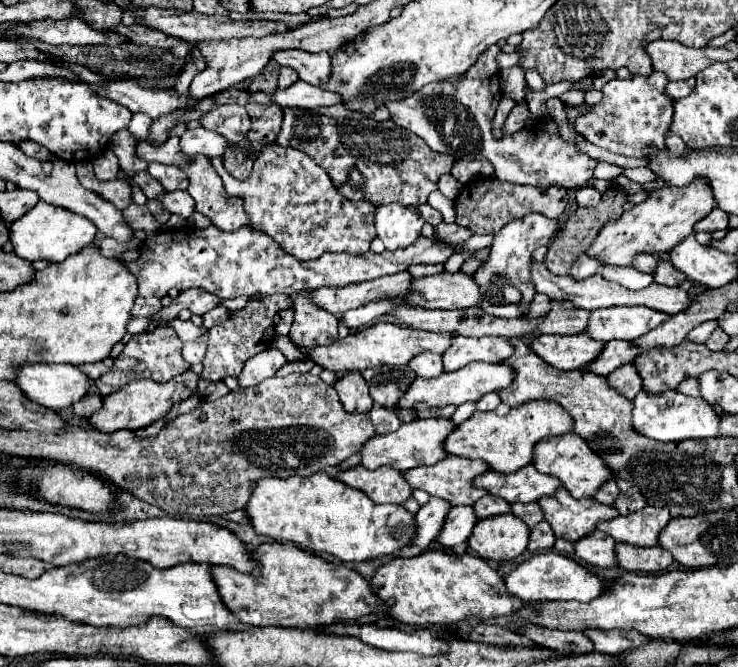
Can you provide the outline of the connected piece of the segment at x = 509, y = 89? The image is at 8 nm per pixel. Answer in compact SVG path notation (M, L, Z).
M517 64L501 72L501 90L505 96L513 98L515 102L525 100L525 76L523 74L525 74L523 68L519 68Z

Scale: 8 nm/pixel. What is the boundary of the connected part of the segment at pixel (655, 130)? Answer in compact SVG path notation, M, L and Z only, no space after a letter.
M661 72L607 82L601 90L603 100L583 116L577 116L575 130L587 142L623 156L643 158L651 154L651 148L665 148L665 132L673 120L673 100L663 92L667 82L667 76Z

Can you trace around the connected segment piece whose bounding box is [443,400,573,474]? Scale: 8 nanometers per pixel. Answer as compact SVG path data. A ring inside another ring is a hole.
M533 400L517 408L507 408L505 404L499 404L495 410L489 412L475 410L471 418L459 424L445 438L443 448L453 456L483 460L489 466L489 470L509 474L531 462L533 448L539 440L571 432L571 424L571 416L567 416L567 412L563 412L563 408L559 408L559 404L553 404L551 400Z

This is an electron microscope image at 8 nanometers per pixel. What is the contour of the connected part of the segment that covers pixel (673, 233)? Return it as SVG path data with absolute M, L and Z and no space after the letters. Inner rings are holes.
M695 180L685 188L663 186L657 192L651 192L645 202L625 210L617 220L607 222L587 250L587 256L599 260L603 266L633 266L633 258L637 254L669 252L673 246L683 242L693 232L695 222L707 216L713 208L715 200L711 188L703 180Z

